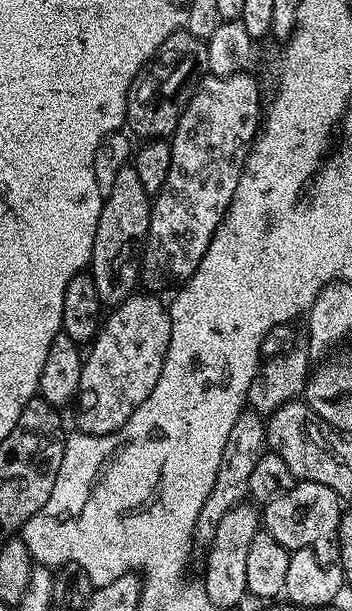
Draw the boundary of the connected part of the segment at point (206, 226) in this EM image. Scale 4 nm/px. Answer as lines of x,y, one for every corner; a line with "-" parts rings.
249,73
204,77
188,97
185,112
174,134
170,135
172,163
169,164
164,186
154,195
149,232
141,251
141,282
152,291
159,292
162,286
178,287
193,276
213,240
215,231
223,223
227,209
231,207
239,178
243,174
243,166
251,153
251,144
261,129
259,82

